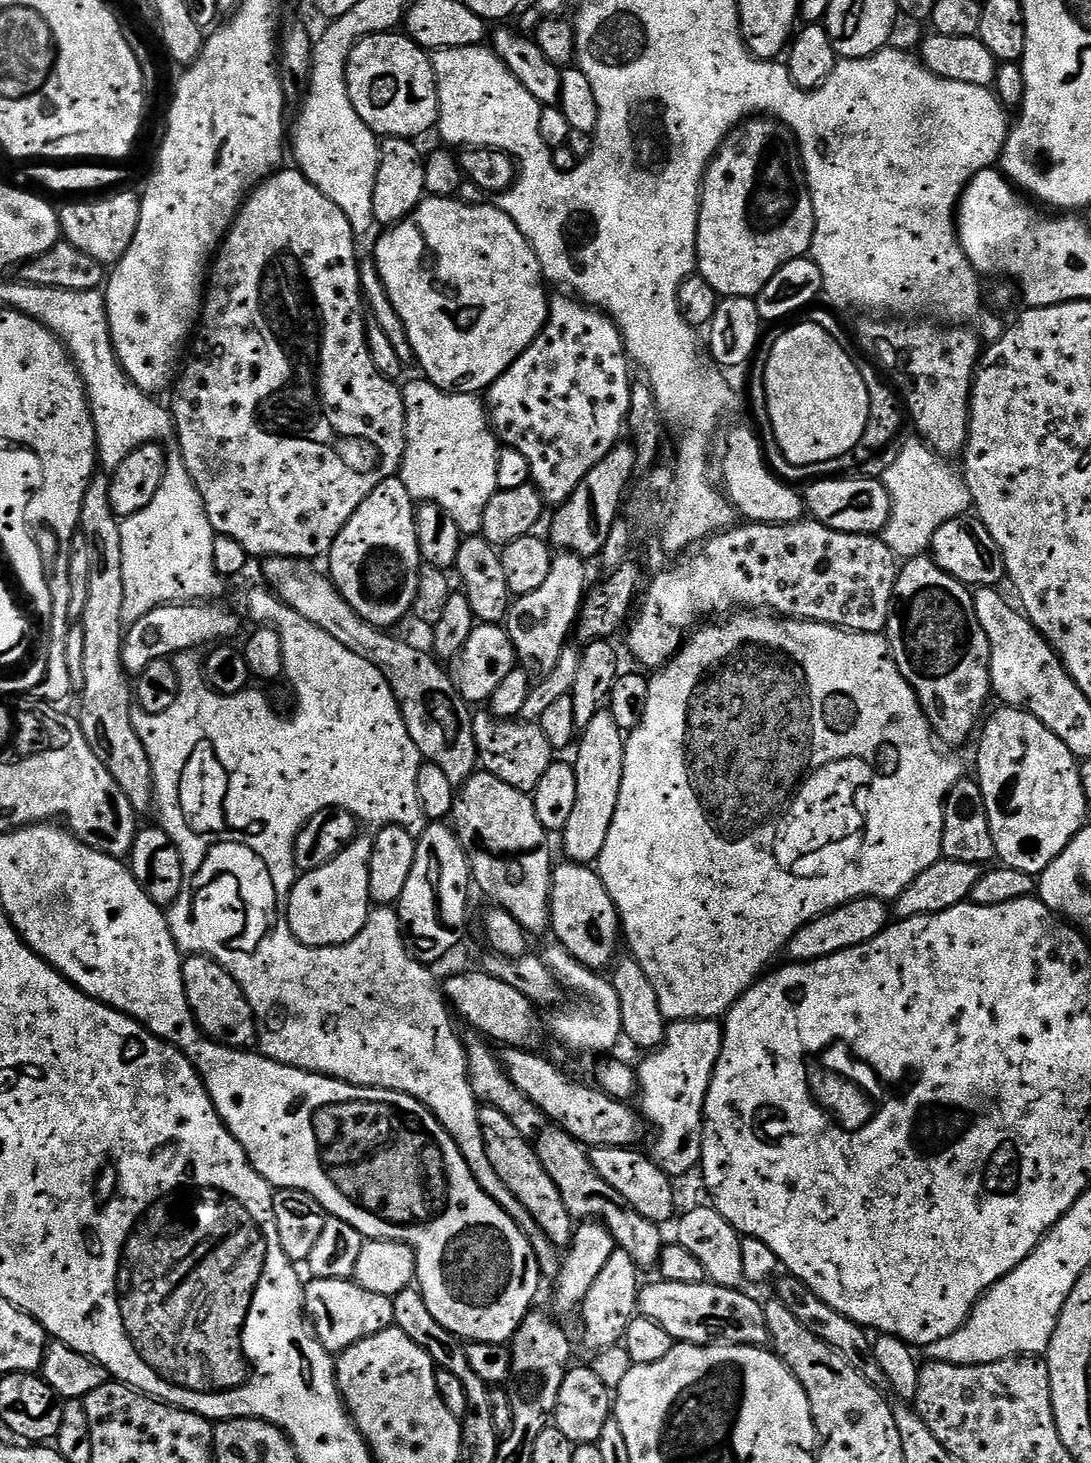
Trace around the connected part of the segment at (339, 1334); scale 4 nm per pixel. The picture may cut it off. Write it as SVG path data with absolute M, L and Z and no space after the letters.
M309 1279L304 1284L304 1311L310 1327L327 1352L339 1354L354 1346L362 1338L378 1334L383 1328L393 1327L392 1297L362 1290L355 1279Z

